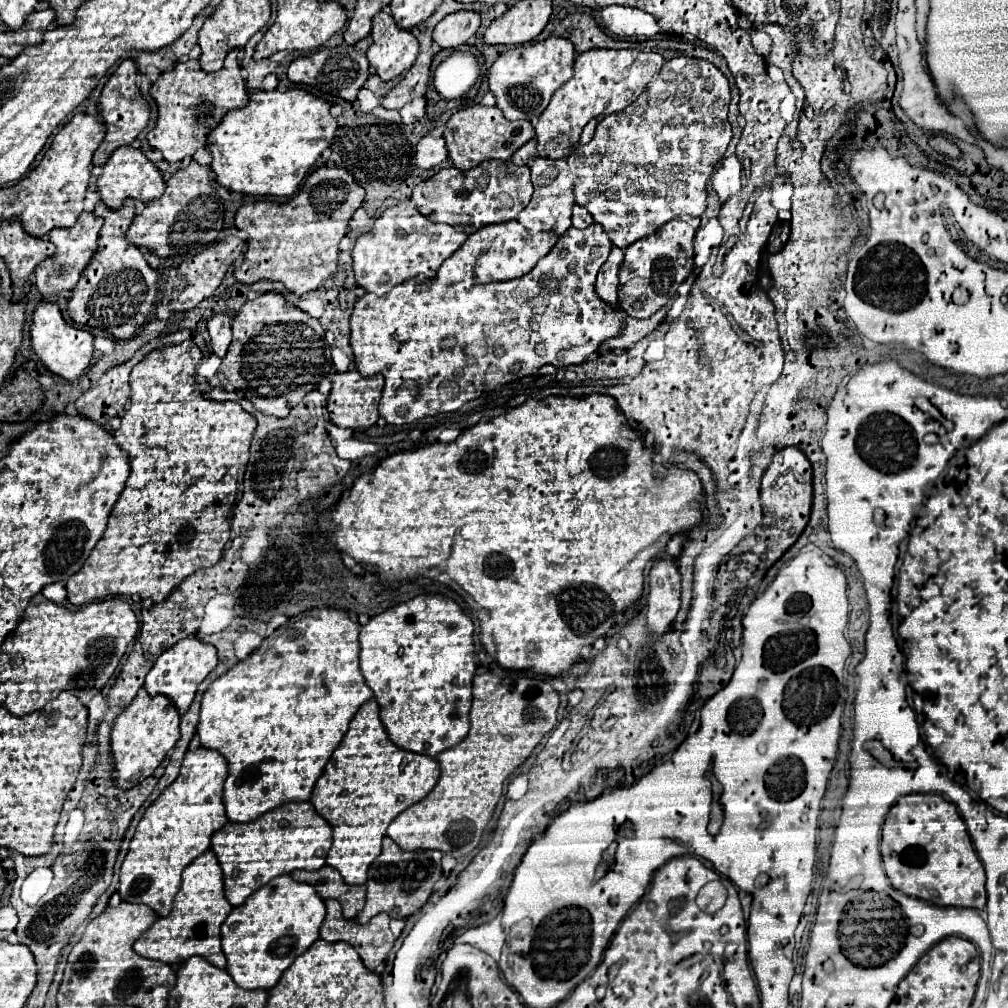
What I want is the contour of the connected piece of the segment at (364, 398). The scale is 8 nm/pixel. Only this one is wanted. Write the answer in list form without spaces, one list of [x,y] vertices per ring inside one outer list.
[[[356,370],[334,374],[332,390],[328,394],[328,406],[326,406],[330,420],[340,428],[350,428],[350,430],[374,426],[378,420],[378,402],[380,402],[382,388],[384,388],[384,378],[380,374],[372,378],[364,378]]]

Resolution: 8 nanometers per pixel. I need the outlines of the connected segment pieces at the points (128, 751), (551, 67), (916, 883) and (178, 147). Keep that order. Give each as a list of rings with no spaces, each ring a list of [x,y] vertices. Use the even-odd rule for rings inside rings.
[[[140,688],[136,698],[114,720],[114,726],[112,726],[110,748],[112,748],[114,770],[110,778],[114,780],[114,786],[122,790],[130,790],[136,784],[140,784],[144,778],[148,778],[160,766],[168,750],[172,750],[174,744],[178,742],[180,738],[178,724],[180,724],[178,710],[170,704],[166,696],[152,698],[144,688]]]
[[[550,36],[536,44],[514,46],[498,56],[488,74],[488,86],[496,96],[496,106],[508,120],[532,120],[540,116],[552,94],[574,76],[574,46],[570,40]]]
[[[940,794],[902,796],[888,812],[882,828],[882,858],[890,884],[906,896],[936,906],[976,908],[986,906],[986,874],[956,806]]]
[[[184,60],[174,66],[174,70],[160,74],[152,84],[150,96],[158,106],[156,126],[146,134],[152,148],[160,150],[166,162],[178,162],[192,156],[198,148],[206,146],[208,132],[220,124],[228,110],[244,108],[248,104],[246,82],[240,76],[240,66],[222,68],[218,72],[206,74],[198,60]]]

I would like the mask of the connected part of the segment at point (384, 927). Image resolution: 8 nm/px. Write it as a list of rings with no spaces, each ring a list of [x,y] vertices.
[[[326,900],[326,918],[320,926],[320,938],[324,938],[326,942],[348,942],[352,944],[352,948],[360,954],[362,962],[366,964],[368,970],[374,970],[378,964],[382,964],[388,956],[388,952],[392,950],[394,946],[394,934],[390,932],[390,916],[388,914],[376,914],[370,922],[366,924],[358,924],[356,920],[346,920],[342,916],[342,908],[340,908],[340,902],[338,900]]]

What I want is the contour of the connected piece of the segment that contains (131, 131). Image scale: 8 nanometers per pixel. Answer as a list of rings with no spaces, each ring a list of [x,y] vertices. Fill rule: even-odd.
[[[124,60],[118,66],[118,70],[108,78],[106,86],[102,88],[102,94],[98,100],[98,116],[106,126],[106,134],[104,134],[102,144],[94,152],[94,160],[92,160],[94,166],[104,166],[114,150],[118,150],[120,146],[132,144],[136,140],[136,136],[148,126],[150,108],[144,102],[144,98],[140,96],[140,90],[136,86],[136,76],[138,76],[138,70],[136,70],[134,60]]]

